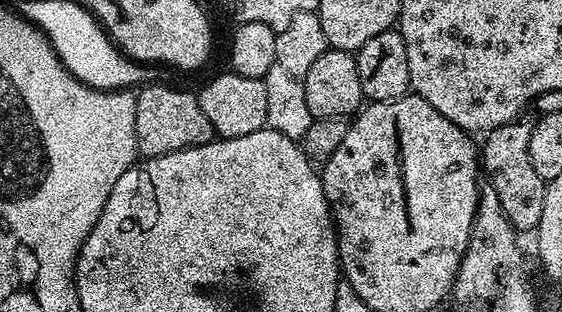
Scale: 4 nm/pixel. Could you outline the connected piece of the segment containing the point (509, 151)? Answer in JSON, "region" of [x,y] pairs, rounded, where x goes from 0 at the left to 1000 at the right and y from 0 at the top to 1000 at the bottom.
{"region":[[[922,375],[902,401],[888,401],[888,413],[868,423],[861,436],[863,462],[852,471],[852,522],[868,596],[881,606],[881,631],[888,631],[888,657],[909,708],[915,740],[922,747],[954,744],[959,696],[966,683],[966,631],[970,628],[972,577],[952,554],[945,532],[945,413],[947,378]]]}

